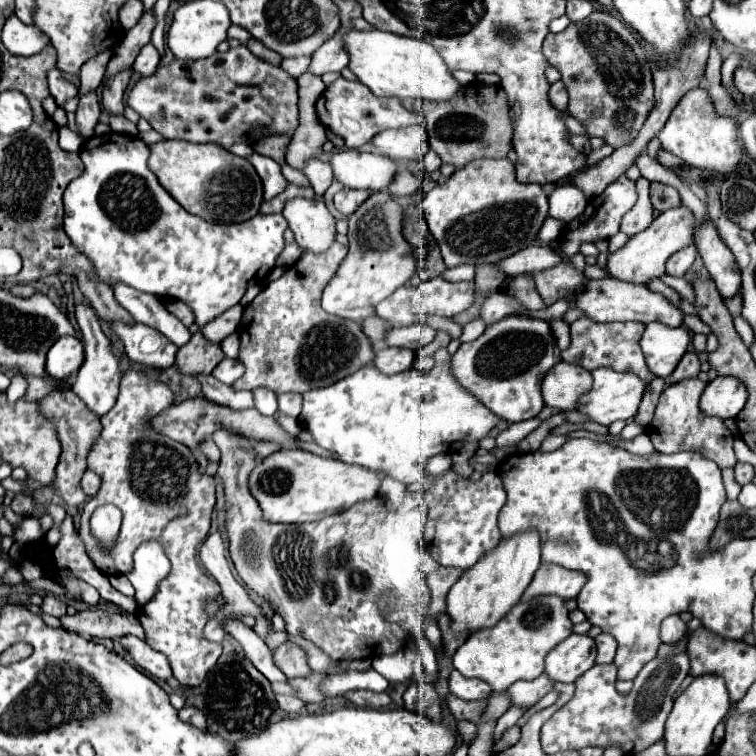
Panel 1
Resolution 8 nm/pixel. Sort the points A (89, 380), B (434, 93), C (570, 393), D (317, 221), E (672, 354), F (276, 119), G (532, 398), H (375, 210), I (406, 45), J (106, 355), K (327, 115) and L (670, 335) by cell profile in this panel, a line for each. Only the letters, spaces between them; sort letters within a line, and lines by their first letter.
A J
B I
C
D
E L
F
G
H
K

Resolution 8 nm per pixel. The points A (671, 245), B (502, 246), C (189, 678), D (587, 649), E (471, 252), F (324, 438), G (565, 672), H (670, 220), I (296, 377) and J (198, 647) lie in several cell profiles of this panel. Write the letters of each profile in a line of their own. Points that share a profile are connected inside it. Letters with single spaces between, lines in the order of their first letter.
A H
B E
C J
D G
F
I

